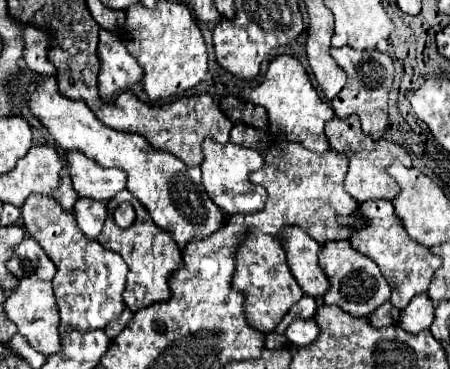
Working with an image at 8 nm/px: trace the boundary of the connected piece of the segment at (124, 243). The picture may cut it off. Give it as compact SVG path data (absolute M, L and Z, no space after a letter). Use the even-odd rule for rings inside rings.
M120 191L112 201L106 203L108 207L108 217L106 223L102 227L102 233L98 235L98 243L104 249L110 249L114 253L118 253L126 265L128 265L128 281L126 281L126 289L124 289L124 303L130 311L138 311L142 307L148 307L156 301L166 301L170 297L170 287L168 287L168 277L172 275L172 271L176 271L182 265L182 255L180 249L176 245L176 241L172 239L172 233L166 233L164 229L160 229L152 217L148 215L148 211L144 209L144 205L140 205L140 201L132 199L130 191ZM118 203L132 203L136 209L136 219L128 229L120 229L116 227L116 223L112 221L112 211Z

